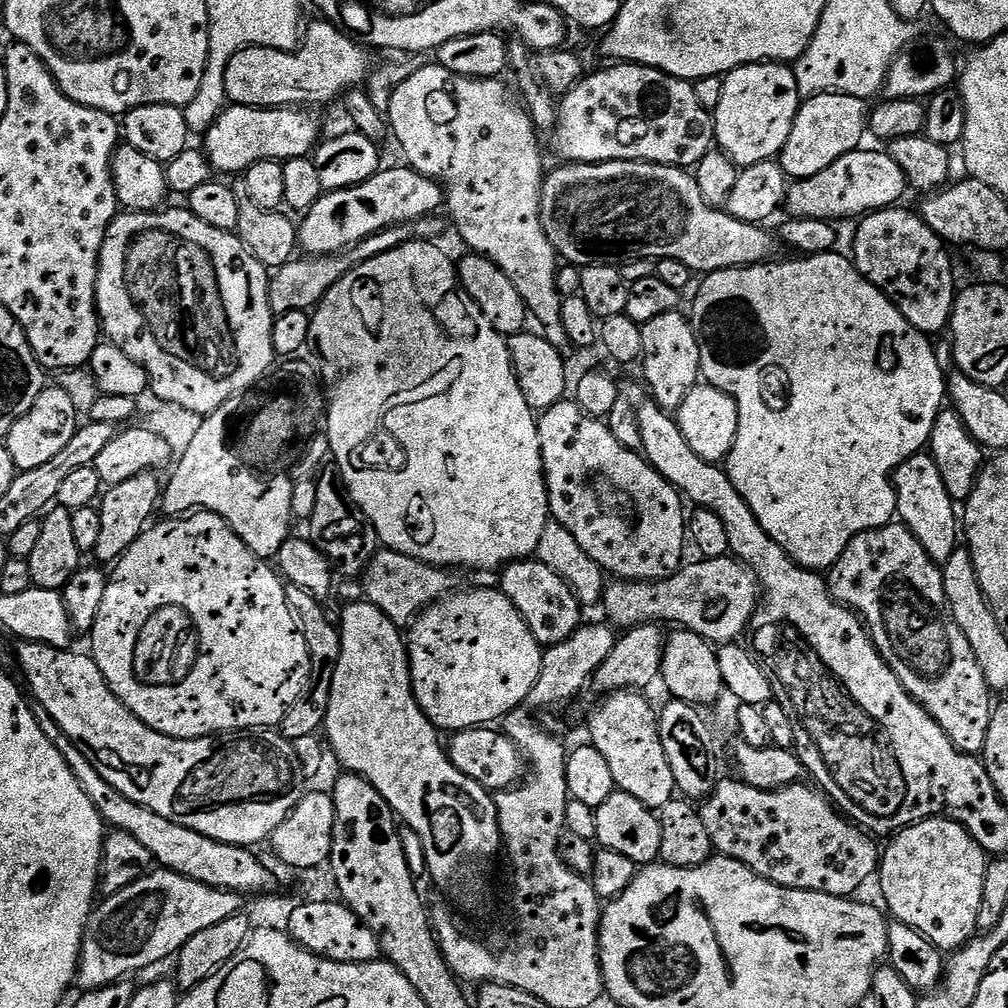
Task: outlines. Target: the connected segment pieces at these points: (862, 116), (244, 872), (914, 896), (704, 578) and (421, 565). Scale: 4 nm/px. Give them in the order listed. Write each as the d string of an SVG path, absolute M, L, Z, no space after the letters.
M823 92L817 96L807 97L801 103L798 114L794 118L794 126L790 130L790 138L786 138L786 146L781 150L778 162L782 170L788 175L789 181L795 182L814 178L814 174L822 174L826 166L834 166L838 158L857 151L864 140L864 132L870 128L870 104L863 96L847 96L841 92Z
M38 703L32 704L32 713L45 734L54 742L54 746L66 758L70 770L78 778L82 790L94 802L98 814L103 818L105 825L111 826L117 832L131 834L132 837L138 838L146 850L150 850L153 861L161 869L177 872L194 882L202 882L211 888L221 888L224 892L238 892L241 894L268 894L273 891L272 872L255 856L255 851L239 844L223 844L214 838L206 838L206 834L198 834L186 826L178 826L158 814L154 814L146 806L126 798L106 778L102 778L100 769L90 763L85 758L80 749L80 745L73 744L65 736L60 734L54 718L46 714L46 710Z
M933 818L901 828L887 844L878 865L880 892L888 903L887 911L922 933L944 954L955 952L977 935L982 882L989 862L980 843L956 821Z
M735 558L697 561L697 564L685 563L664 580L617 579L613 588L605 587L602 609L608 615L607 623L627 630L639 624L663 622L696 632L716 646L739 641L751 625L758 603L758 585L751 568Z
M380 550L368 564L362 577L367 603L378 606L398 626L407 625L416 619L425 608L444 599L453 591L451 571L438 568L407 556L401 552Z

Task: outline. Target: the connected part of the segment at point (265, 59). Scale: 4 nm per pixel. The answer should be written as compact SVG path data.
M316 18L295 51L244 48L224 69L224 90L232 104L247 108L290 108L339 101L349 88L363 85L374 68L373 53L337 25Z

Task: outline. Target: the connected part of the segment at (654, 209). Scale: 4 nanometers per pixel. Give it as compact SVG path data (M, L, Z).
M611 160L601 164L577 164L564 162L547 173L544 178L544 189L540 199L540 217L542 226L550 238L550 242L556 247L557 253L564 256L569 265L583 266L585 264L615 264L623 266L631 260L665 260L674 258L678 262L686 262L693 274L707 274L709 272L721 272L727 268L747 268L749 264L763 264L769 259L772 252L772 236L767 227L758 224L747 224L741 220L735 220L727 210L712 207L706 198L702 196L699 184L691 171L676 168L672 164L651 164L645 160Z

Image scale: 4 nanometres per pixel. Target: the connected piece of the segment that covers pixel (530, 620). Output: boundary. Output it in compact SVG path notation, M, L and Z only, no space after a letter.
M535 558L515 560L507 565L499 576L499 591L507 596L508 601L518 610L518 614L522 614L530 634L534 634L534 638L541 646L562 642L581 627L581 604L577 602L568 583L558 574L554 574L554 570L550 570L550 566L546 566L542 561Z

